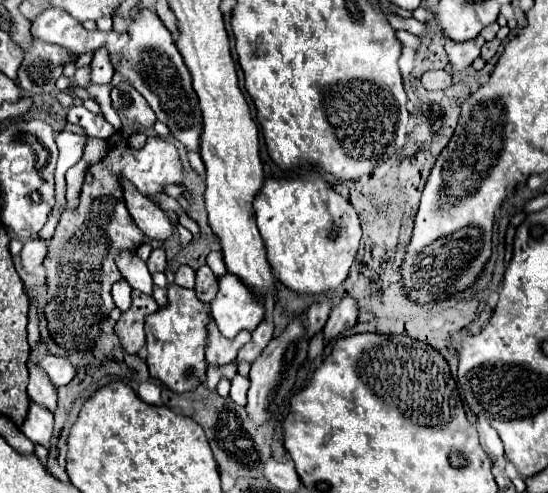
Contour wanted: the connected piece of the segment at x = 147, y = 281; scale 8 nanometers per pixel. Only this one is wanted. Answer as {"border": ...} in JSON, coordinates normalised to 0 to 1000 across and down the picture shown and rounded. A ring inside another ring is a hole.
{"border":[[[221,513],[214,521],[214,542],[221,550],[221,558],[228,562],[228,570],[265,594],[265,598],[279,598],[279,566],[276,566],[276,554],[268,546],[268,538],[250,521],[250,513]]]}

